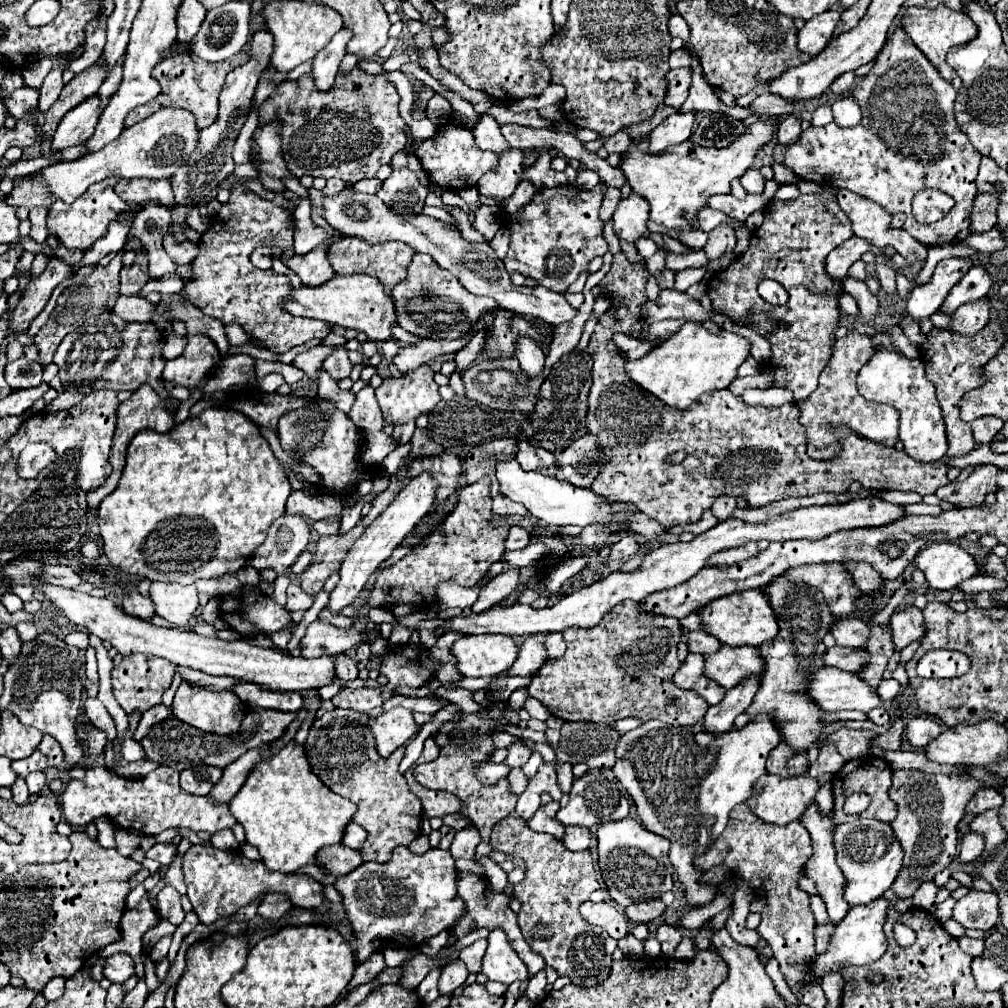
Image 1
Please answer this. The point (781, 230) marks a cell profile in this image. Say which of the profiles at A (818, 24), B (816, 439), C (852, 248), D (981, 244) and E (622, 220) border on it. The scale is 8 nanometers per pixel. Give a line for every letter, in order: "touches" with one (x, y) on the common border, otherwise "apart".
A: apart
B: touches (819, 374)
C: touches (826, 257)
D: apart
E: apart

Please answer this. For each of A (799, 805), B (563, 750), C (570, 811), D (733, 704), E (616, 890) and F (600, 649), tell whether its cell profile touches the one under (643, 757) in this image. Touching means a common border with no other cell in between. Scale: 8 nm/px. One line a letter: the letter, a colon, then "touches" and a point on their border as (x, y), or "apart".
A: touches (752, 786)
B: touches (616, 749)
C: touches (622, 788)
D: touches (726, 731)
E: touches (659, 835)
F: touches (669, 723)

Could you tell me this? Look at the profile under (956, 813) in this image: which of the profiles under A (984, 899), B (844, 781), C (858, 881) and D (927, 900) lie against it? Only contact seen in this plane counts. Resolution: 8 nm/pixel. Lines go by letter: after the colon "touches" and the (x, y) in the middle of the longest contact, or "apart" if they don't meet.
A: apart
B: touches (891, 798)
C: touches (903, 853)
D: touches (920, 884)

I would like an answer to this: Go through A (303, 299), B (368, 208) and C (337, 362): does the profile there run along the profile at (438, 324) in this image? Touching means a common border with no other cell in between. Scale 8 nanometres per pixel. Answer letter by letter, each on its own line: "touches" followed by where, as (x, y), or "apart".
A: touches (394, 306)
B: touches (457, 278)
C: apart

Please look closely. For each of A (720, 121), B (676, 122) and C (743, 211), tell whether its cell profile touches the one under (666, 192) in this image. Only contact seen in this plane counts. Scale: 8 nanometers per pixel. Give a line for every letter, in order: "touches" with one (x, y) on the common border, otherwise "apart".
A: touches (715, 146)
B: touches (664, 149)
C: touches (716, 194)

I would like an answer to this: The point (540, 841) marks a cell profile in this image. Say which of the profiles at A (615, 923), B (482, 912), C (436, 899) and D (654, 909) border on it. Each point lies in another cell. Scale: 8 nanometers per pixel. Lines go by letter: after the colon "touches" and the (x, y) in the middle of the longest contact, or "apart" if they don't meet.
A: touches (594, 924)
B: touches (528, 943)
C: apart
D: apart

